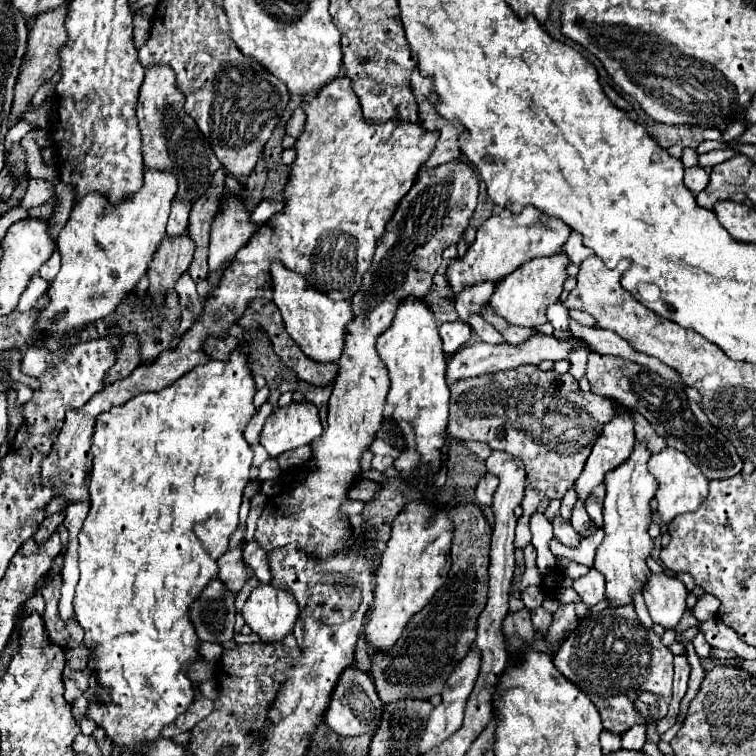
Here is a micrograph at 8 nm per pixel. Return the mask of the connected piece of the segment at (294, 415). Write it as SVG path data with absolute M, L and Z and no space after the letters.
M291 402L289 406L279 406L267 418L261 444L271 458L277 458L281 452L311 444L323 432L317 406L313 402Z

